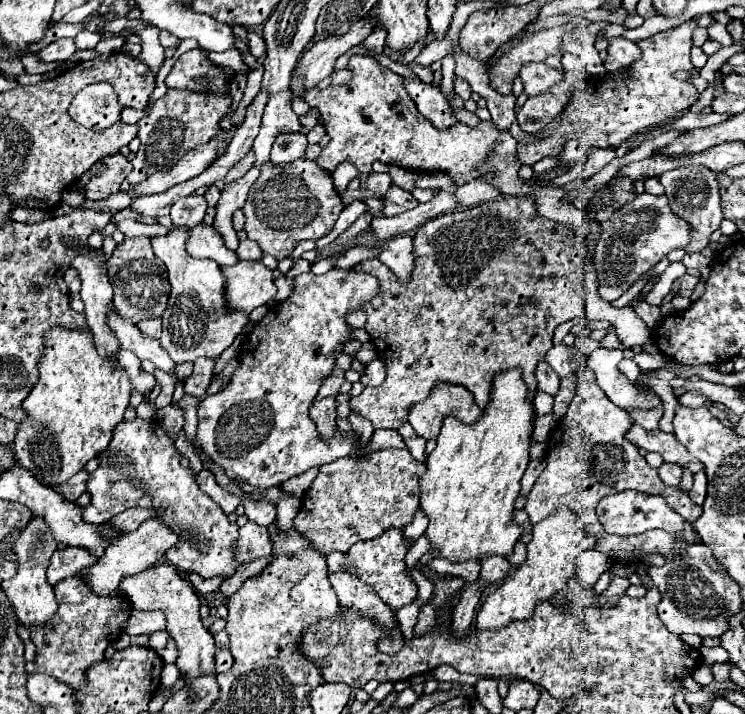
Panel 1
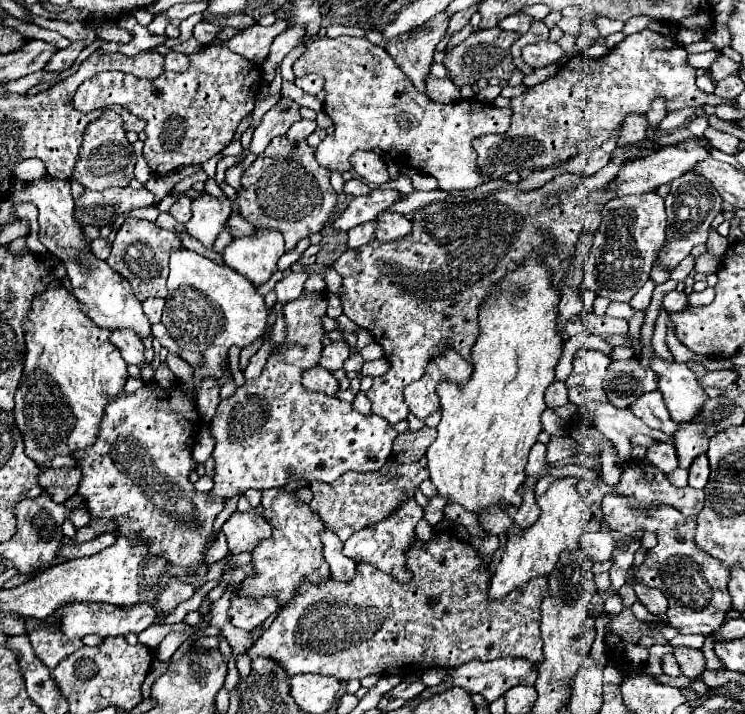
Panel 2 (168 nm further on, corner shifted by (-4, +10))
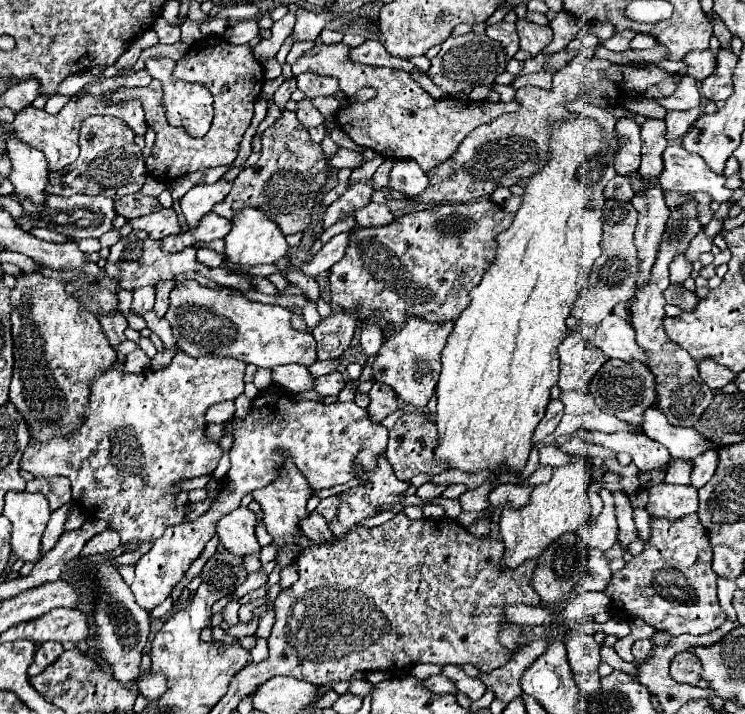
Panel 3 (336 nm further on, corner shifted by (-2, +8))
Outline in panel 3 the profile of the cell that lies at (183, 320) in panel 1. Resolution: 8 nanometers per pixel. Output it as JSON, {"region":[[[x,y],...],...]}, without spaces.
{"region":[[[196,281],[176,283],[166,319],[172,325],[178,347],[194,357],[220,355],[268,369],[288,363],[310,367],[316,361],[316,341],[312,333],[294,329],[290,325],[292,315],[286,307],[252,303],[240,291],[228,287],[214,291]]]}

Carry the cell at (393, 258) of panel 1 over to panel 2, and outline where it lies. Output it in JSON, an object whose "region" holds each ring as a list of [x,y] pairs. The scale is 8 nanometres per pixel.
{"region":[[[386,213],[386,215],[378,215],[378,225],[380,229],[376,231],[376,239],[378,241],[398,241],[402,237],[406,237],[412,229],[412,223],[398,213]]]}

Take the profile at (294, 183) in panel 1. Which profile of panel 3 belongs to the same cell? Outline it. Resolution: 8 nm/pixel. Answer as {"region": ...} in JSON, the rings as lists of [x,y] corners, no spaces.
{"region":[[[282,111],[278,121],[262,135],[262,155],[256,165],[246,167],[236,177],[230,195],[220,205],[214,205],[212,211],[230,219],[240,209],[258,207],[278,223],[284,235],[302,233],[310,223],[310,213],[326,179],[328,167],[322,147],[310,139],[308,129],[300,125],[294,111]]]}

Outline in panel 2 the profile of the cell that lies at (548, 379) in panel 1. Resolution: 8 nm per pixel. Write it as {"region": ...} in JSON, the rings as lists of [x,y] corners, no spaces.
{"region":[[[552,381],[552,385],[546,389],[546,405],[556,409],[568,401],[568,387],[566,381]]]}

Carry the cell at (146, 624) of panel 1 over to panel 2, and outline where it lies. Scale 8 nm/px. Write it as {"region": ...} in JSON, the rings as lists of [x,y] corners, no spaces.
{"region":[[[68,603],[64,609],[60,609],[60,629],[68,637],[84,637],[88,633],[96,633],[100,637],[114,637],[114,635],[126,635],[126,633],[140,633],[146,627],[150,627],[156,621],[156,609],[148,603],[136,603],[132,607],[116,607],[108,603]]]}

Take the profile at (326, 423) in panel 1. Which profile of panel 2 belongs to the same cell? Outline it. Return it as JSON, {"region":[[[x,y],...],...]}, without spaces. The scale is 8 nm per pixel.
{"region":[[[316,367],[316,369],[310,369],[308,373],[304,373],[302,377],[304,381],[304,387],[308,391],[318,391],[318,393],[324,393],[328,397],[334,397],[340,387],[338,387],[338,381],[334,379],[332,373],[328,373],[324,367]]]}

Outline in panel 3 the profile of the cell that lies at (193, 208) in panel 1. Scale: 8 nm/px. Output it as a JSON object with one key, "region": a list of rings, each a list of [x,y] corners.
{"region":[[[172,207],[170,209],[160,209],[156,213],[150,213],[150,215],[144,215],[144,217],[138,217],[138,219],[132,219],[130,225],[132,225],[134,231],[148,233],[148,237],[154,239],[154,241],[180,231],[176,211]]]}

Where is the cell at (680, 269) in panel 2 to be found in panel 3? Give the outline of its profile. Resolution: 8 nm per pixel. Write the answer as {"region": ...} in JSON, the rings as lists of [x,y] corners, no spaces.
{"region":[[[700,229],[700,233],[690,241],[690,245],[688,245],[688,249],[686,249],[686,257],[688,257],[690,261],[696,261],[704,251],[710,251],[712,245],[714,245],[712,237],[708,237],[708,235],[704,233],[704,229]]]}

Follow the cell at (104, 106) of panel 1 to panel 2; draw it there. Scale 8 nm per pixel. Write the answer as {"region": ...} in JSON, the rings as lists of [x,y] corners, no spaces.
{"region":[[[202,47],[198,53],[190,55],[190,69],[186,73],[174,73],[166,71],[156,81],[138,79],[134,75],[126,75],[122,71],[102,71],[94,77],[86,79],[76,95],[74,95],[74,107],[80,113],[90,113],[94,109],[108,109],[110,105],[120,105],[122,109],[130,111],[138,117],[142,117],[147,125],[144,132],[147,139],[144,141],[144,159],[150,165],[152,173],[168,173],[182,165],[192,163],[204,163],[212,155],[220,153],[234,137],[236,127],[244,115],[248,115],[254,109],[254,95],[256,89],[260,89],[262,71],[258,65],[246,61],[242,55],[226,49],[226,47]]]}

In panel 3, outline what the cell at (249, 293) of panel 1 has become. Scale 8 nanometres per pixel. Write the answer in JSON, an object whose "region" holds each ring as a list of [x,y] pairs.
{"region":[[[252,207],[242,209],[230,221],[232,221],[232,229],[224,237],[226,255],[230,261],[234,261],[238,265],[262,265],[262,263],[274,263],[276,259],[286,255],[288,243],[282,235],[280,227],[272,219],[268,219],[268,215],[262,209],[252,209]]]}

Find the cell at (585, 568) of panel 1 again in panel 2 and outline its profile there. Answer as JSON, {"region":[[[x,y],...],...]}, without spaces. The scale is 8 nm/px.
{"region":[[[584,533],[580,537],[580,547],[594,563],[604,563],[612,557],[614,539],[608,533]]]}

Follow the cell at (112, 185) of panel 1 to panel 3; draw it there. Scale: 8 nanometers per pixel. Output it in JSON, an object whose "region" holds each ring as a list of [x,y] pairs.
{"region":[[[94,115],[82,121],[80,127],[80,157],[58,171],[48,173],[48,195],[104,195],[108,199],[120,199],[128,193],[142,189],[148,171],[140,147],[134,143],[134,131],[110,115]]]}

